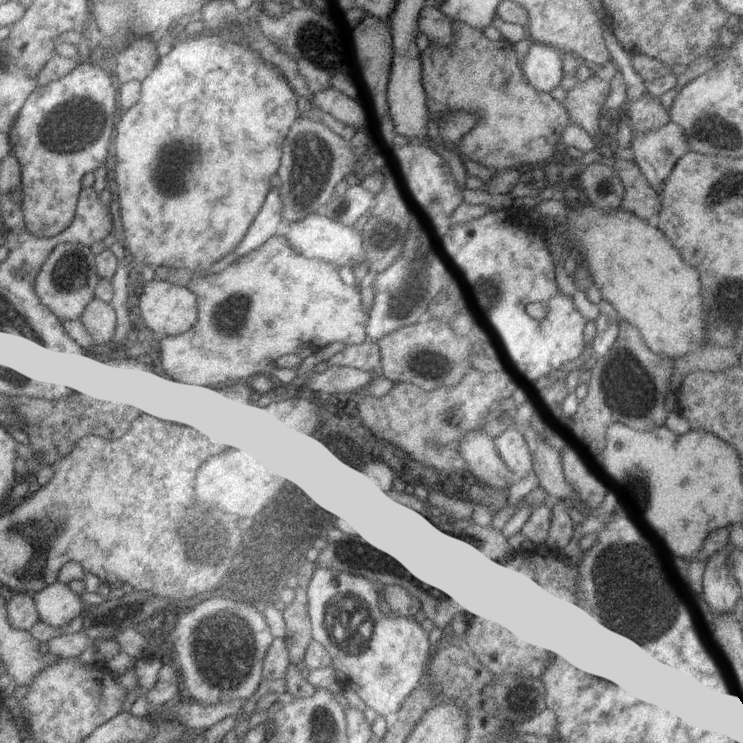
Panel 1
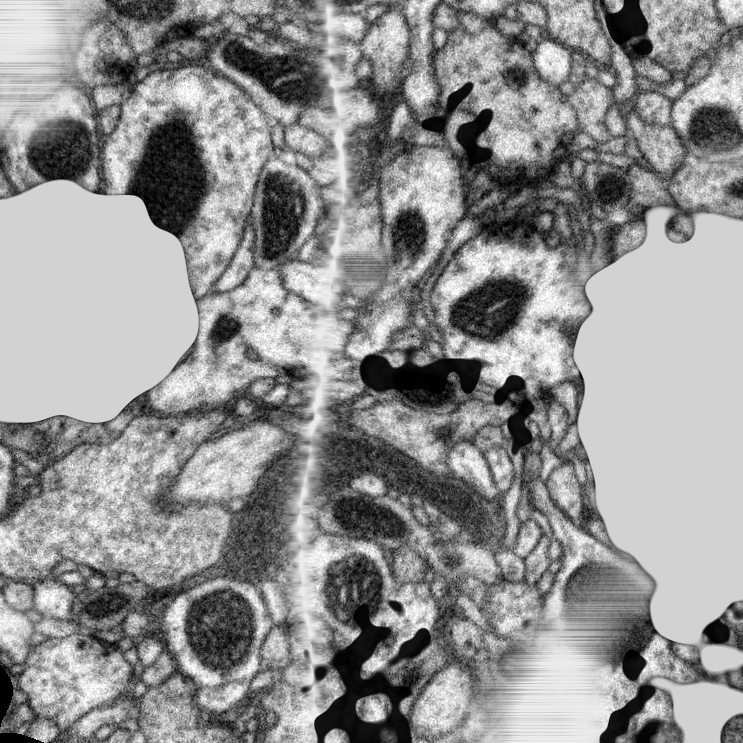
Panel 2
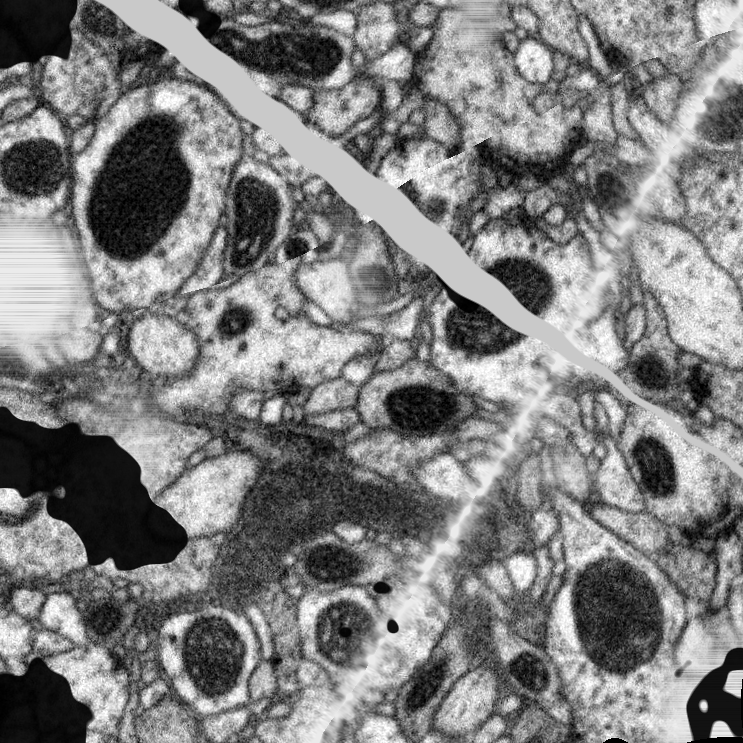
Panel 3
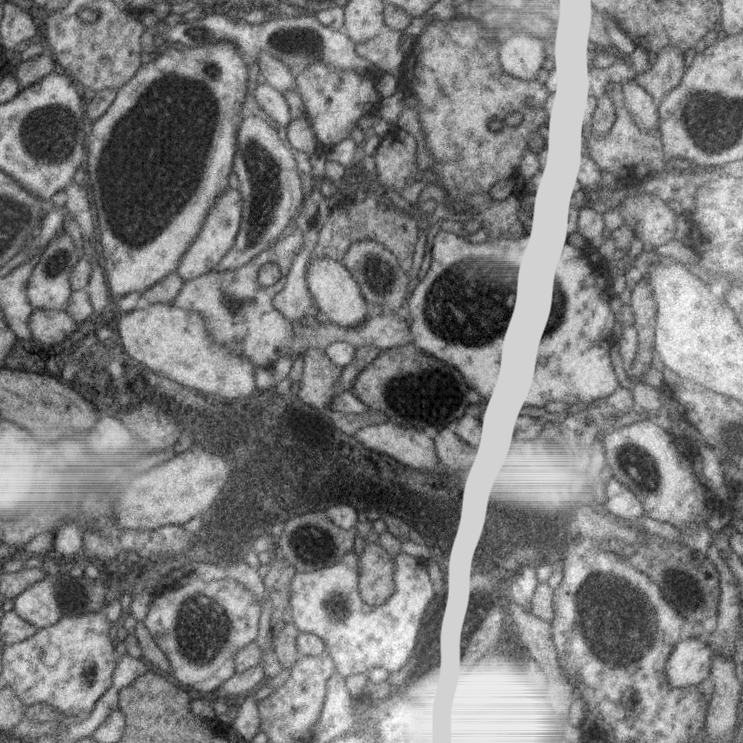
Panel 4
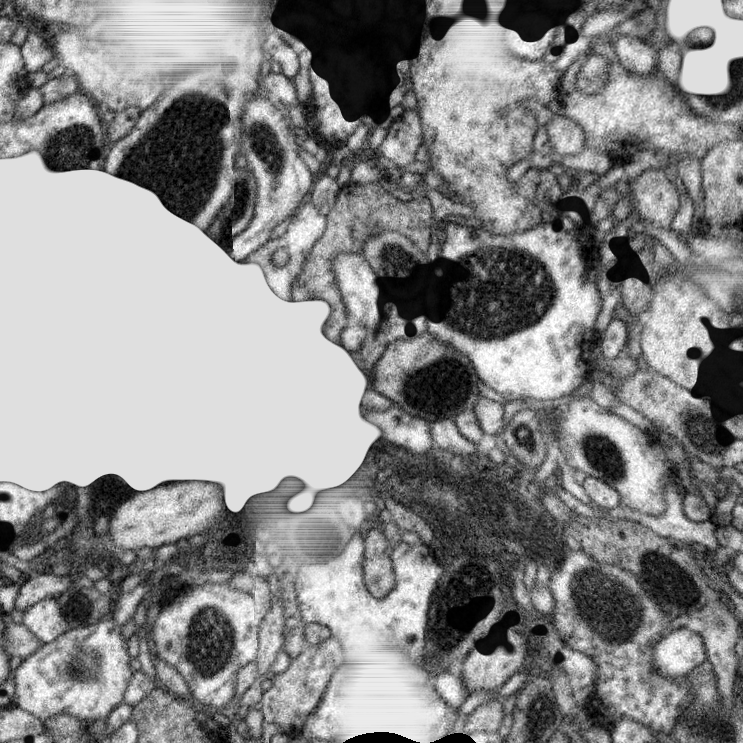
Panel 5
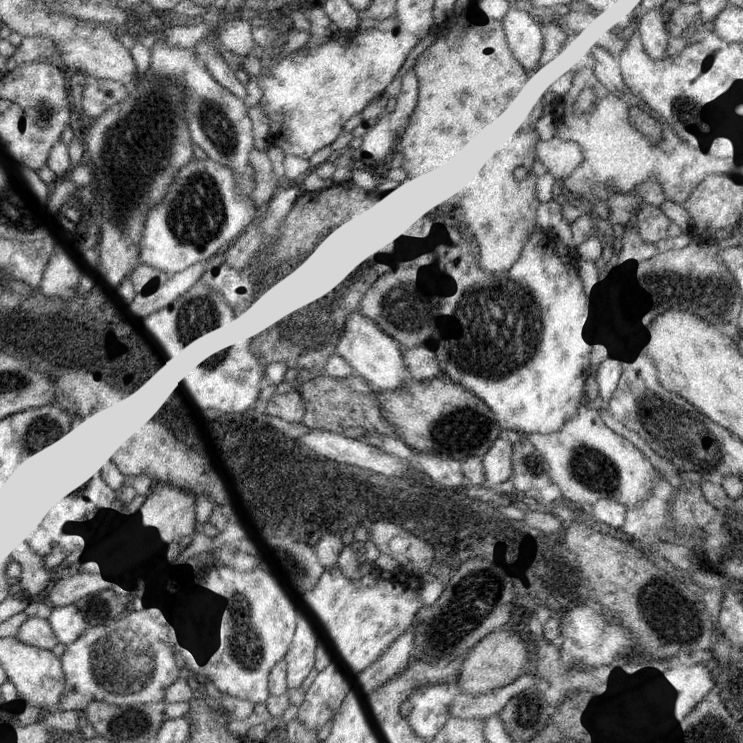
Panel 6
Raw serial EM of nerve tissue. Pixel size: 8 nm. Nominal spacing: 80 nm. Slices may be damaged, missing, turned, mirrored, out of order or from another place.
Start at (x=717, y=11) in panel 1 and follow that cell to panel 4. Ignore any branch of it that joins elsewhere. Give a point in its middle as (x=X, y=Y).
(x=678, y=21)

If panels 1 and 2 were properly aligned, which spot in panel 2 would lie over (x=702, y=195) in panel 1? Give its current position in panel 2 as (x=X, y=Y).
(x=714, y=196)

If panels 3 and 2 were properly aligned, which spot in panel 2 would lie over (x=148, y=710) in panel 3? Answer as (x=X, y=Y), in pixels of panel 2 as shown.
(x=148, y=685)

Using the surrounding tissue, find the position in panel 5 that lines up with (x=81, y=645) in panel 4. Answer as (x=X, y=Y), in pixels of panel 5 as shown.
(x=93, y=660)

